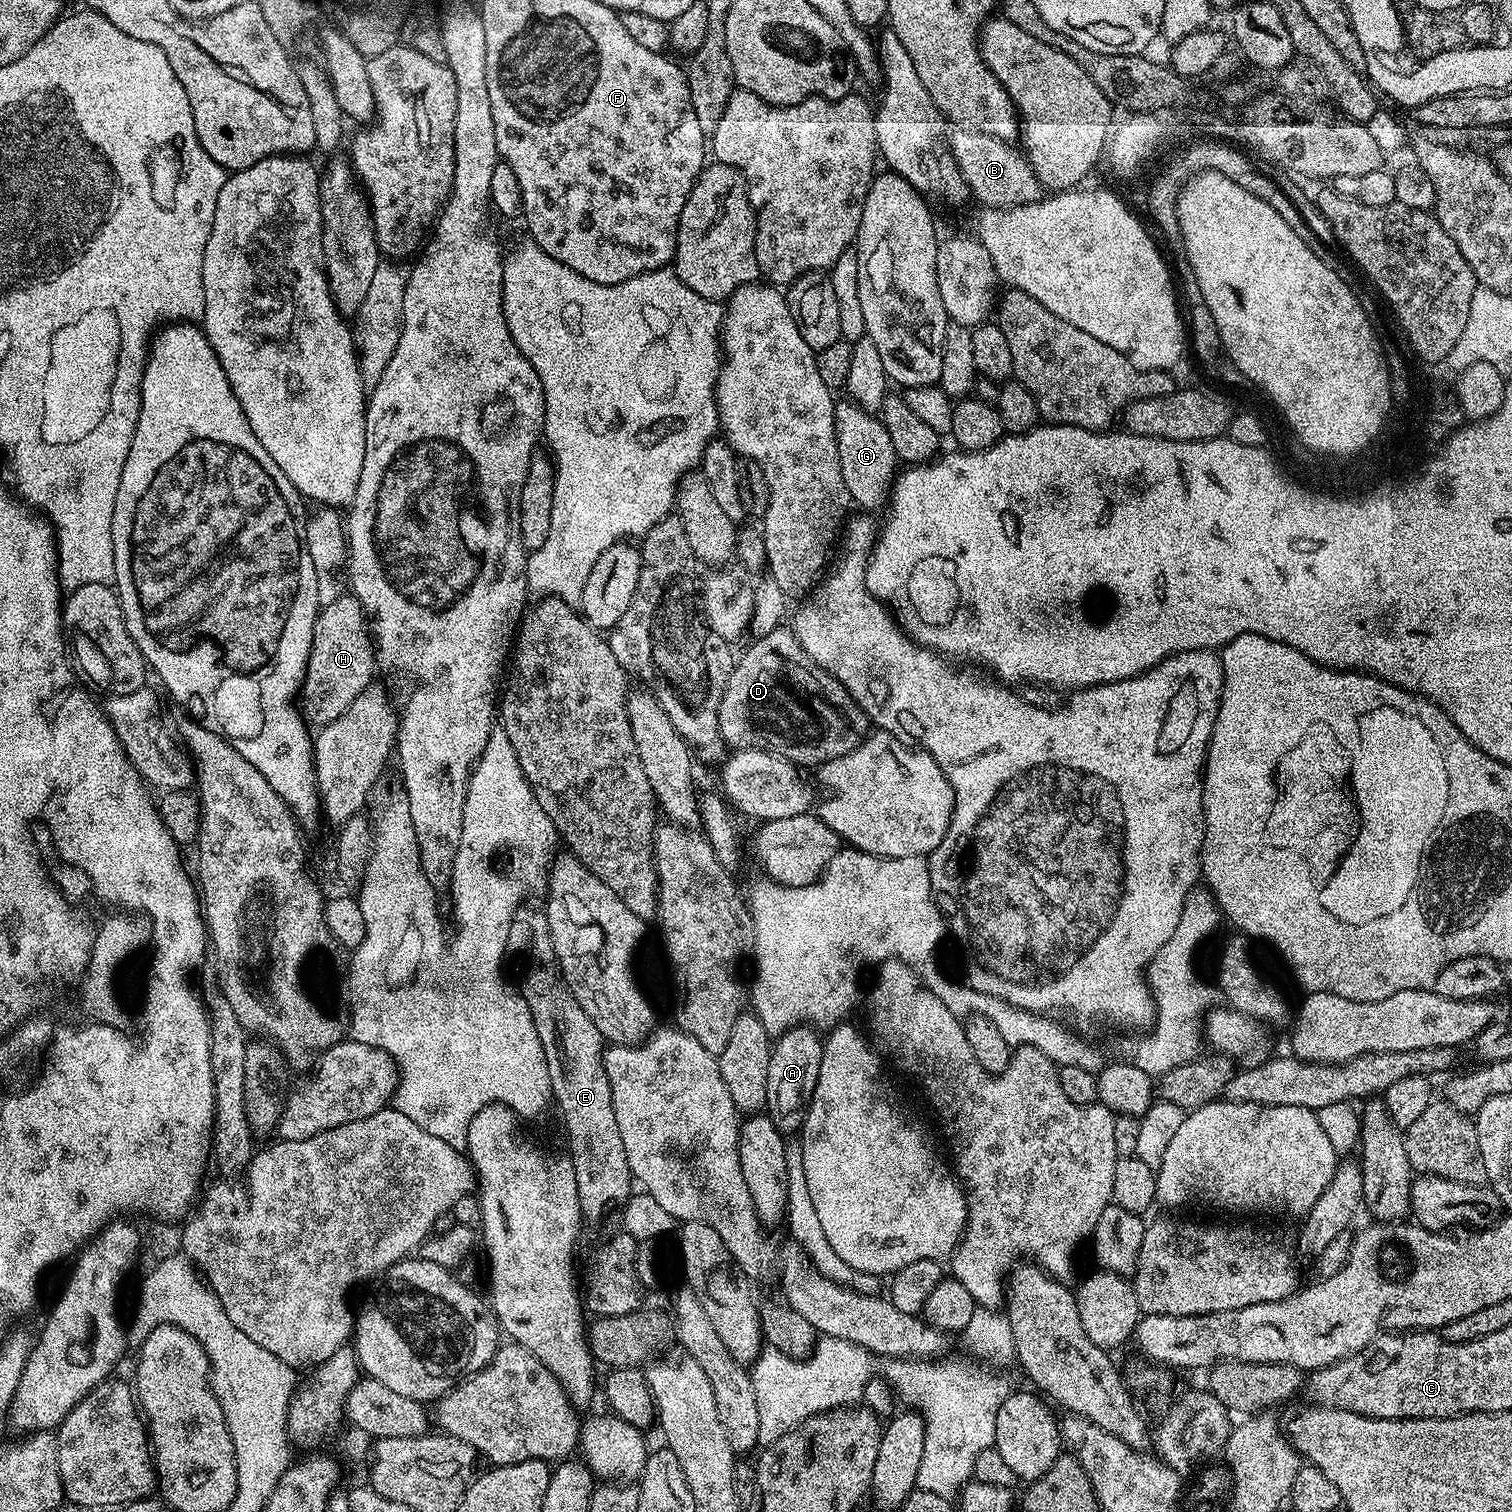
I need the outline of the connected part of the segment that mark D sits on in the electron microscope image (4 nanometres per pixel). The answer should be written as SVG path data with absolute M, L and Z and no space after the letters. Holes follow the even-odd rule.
M779 626L765 636L759 636L754 644L733 663L722 694L718 730L729 749L753 748L780 756L791 764L815 769L842 754L850 754L859 746L861 739L870 732L868 716L852 700L852 695L834 679L823 672L802 650L795 631L791 627ZM796 704L804 704L804 712L824 712L824 724L796 724Z

